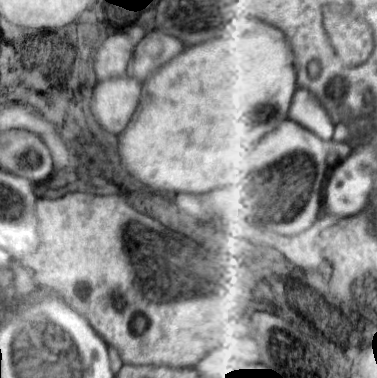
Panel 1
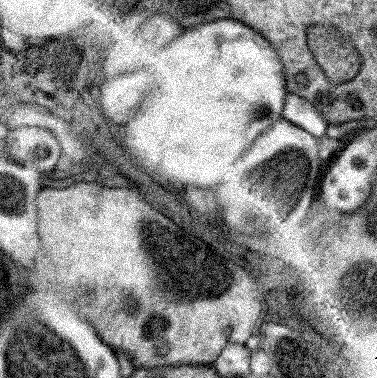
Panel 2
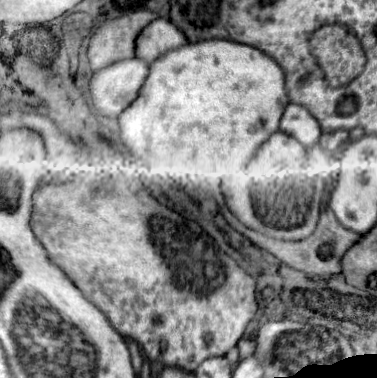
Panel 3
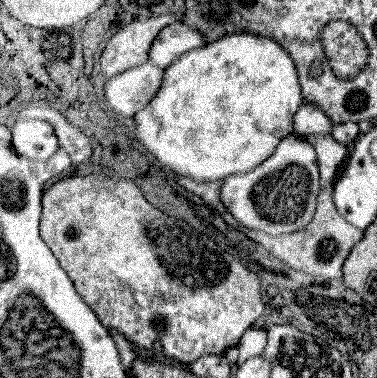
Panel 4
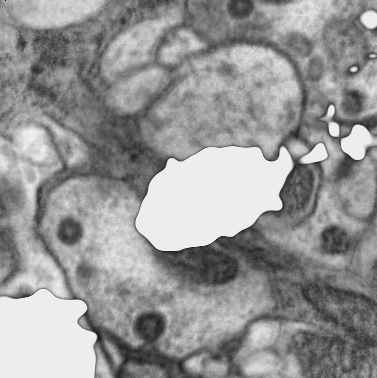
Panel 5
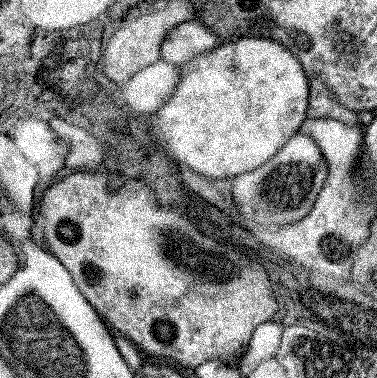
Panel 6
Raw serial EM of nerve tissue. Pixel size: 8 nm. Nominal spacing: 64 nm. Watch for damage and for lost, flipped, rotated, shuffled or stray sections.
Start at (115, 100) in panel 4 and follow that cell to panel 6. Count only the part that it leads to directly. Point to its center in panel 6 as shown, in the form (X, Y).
(149, 92)

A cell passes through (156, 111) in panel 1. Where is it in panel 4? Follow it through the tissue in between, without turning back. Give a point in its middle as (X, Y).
(223, 109)

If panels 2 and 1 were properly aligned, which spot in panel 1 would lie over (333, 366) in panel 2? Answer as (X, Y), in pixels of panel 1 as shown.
(337, 363)

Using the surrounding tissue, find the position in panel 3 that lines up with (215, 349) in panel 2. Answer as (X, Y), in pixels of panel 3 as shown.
(196, 357)

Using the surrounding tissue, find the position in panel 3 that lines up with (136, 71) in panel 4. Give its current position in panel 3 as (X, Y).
(128, 65)

